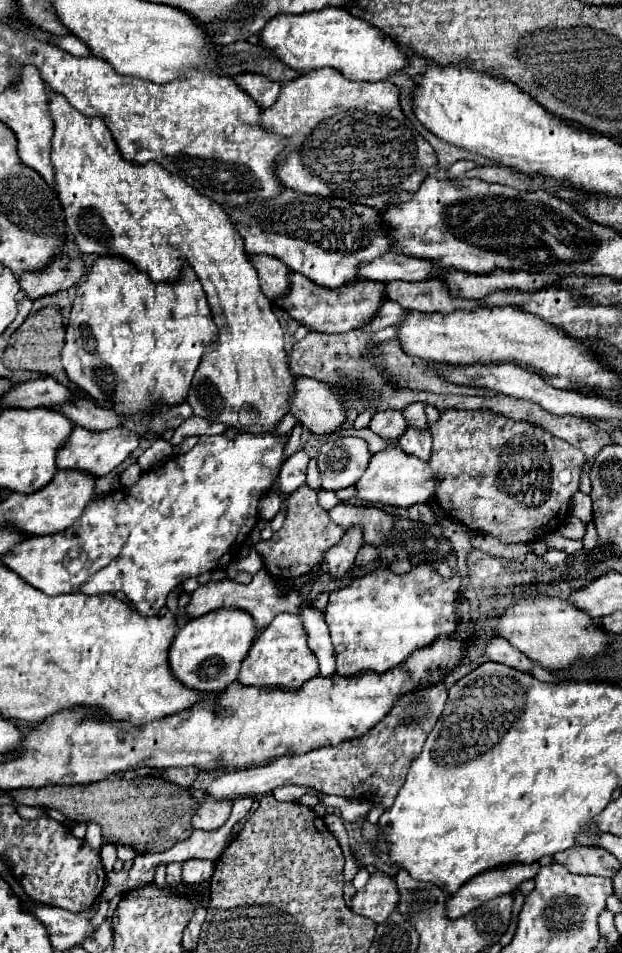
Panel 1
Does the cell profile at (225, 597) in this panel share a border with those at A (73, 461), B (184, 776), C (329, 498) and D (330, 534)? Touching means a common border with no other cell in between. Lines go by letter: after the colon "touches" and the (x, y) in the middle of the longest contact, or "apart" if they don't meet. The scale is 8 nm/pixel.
A: apart
B: apart
C: apart
D: touches (269, 574)

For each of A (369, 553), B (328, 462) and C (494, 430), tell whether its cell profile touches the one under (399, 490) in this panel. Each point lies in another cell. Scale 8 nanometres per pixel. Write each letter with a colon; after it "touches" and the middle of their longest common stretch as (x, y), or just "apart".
A: apart
B: touches (364, 471)
C: touches (437, 477)

